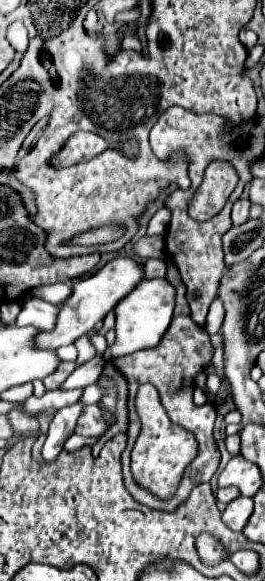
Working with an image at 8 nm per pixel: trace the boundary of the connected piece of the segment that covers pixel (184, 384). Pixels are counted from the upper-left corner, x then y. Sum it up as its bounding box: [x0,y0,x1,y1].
[114,261,220,511]

